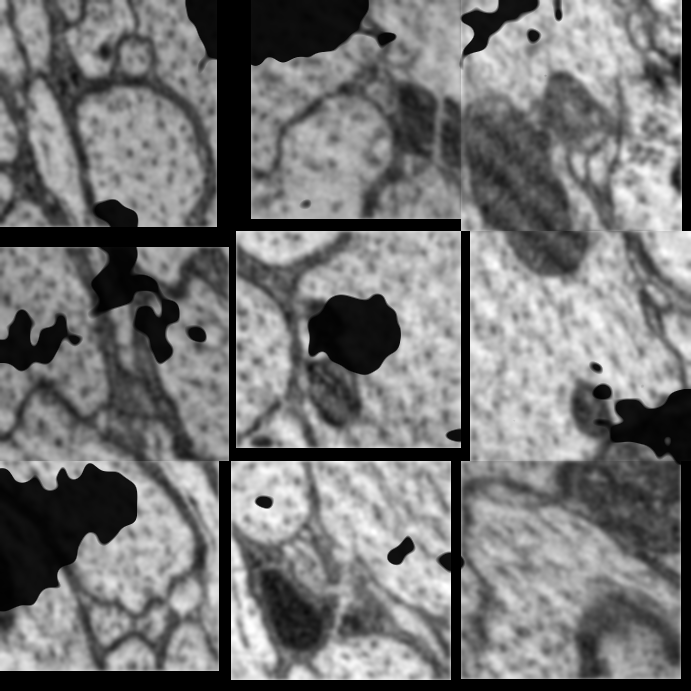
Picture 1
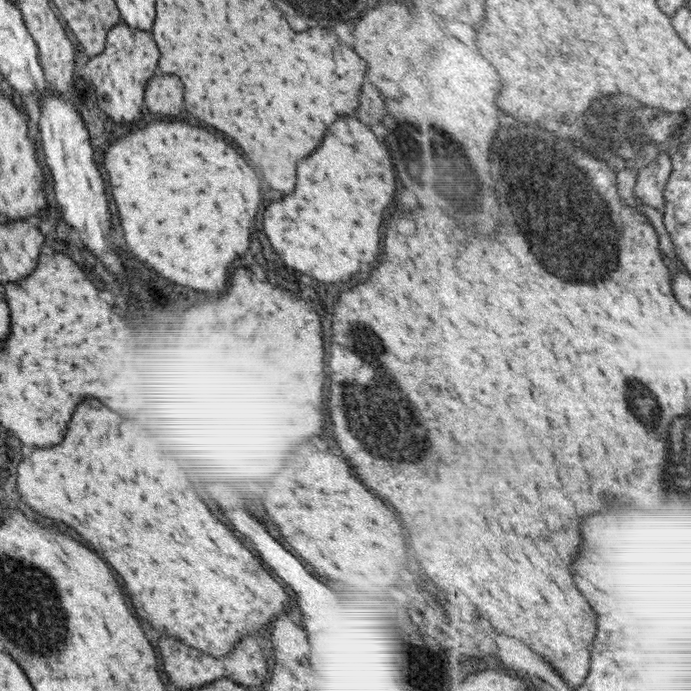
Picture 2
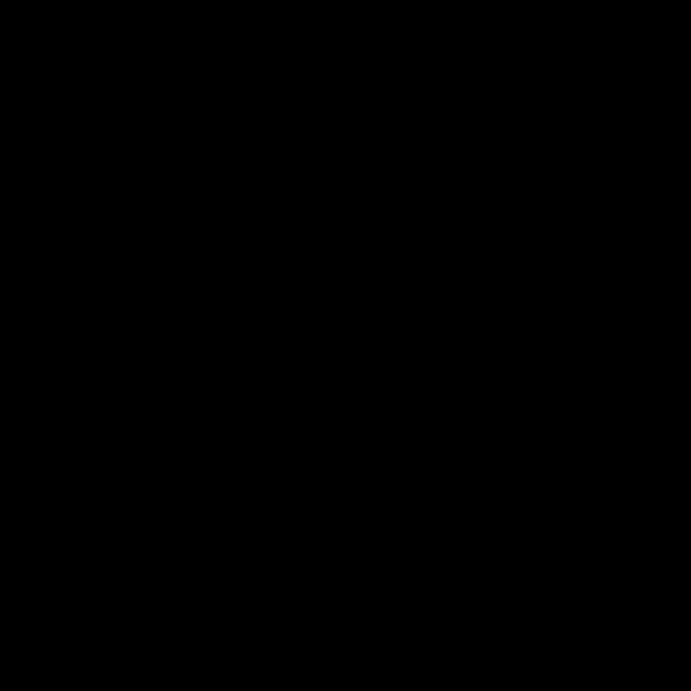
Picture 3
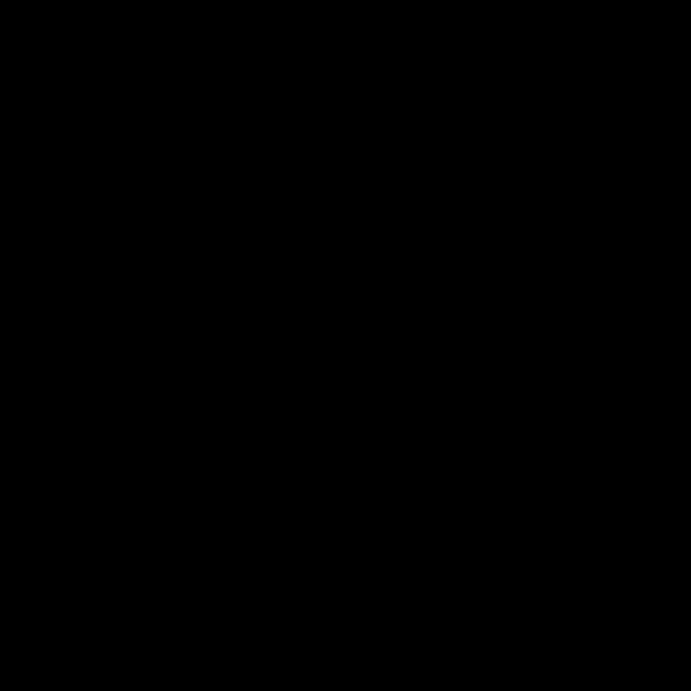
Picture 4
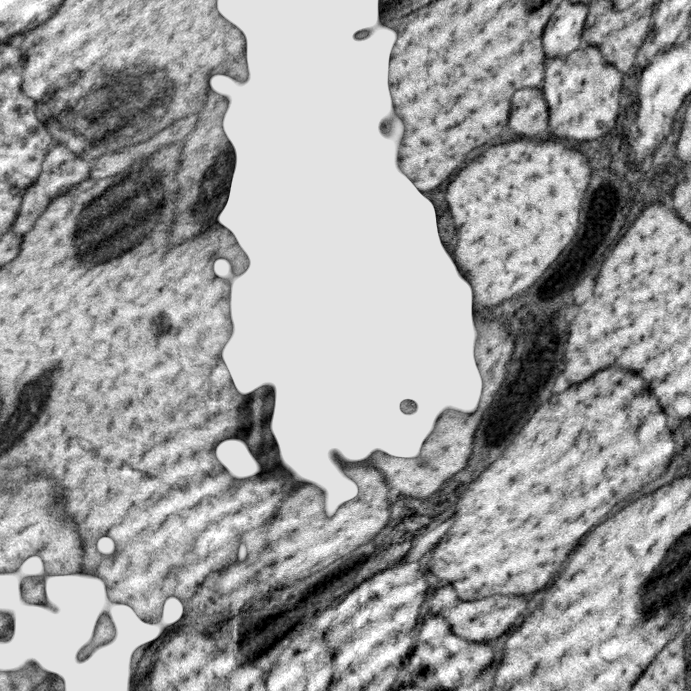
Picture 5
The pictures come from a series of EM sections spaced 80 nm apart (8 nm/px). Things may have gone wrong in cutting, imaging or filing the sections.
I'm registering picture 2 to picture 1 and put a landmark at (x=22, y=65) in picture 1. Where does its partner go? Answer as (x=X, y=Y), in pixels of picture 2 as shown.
(x=45, y=101)

